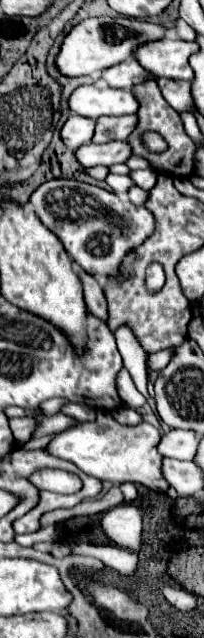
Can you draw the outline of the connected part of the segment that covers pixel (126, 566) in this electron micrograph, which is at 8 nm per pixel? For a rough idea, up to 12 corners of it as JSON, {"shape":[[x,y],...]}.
{"shape":[[77,546],[75,554],[95,556],[105,566],[133,574],[137,554],[115,546]]}

